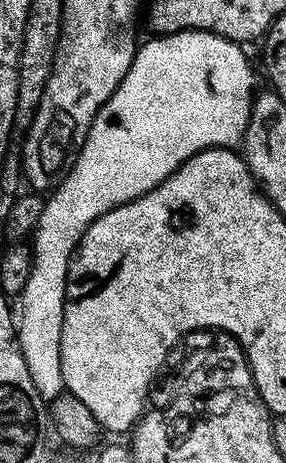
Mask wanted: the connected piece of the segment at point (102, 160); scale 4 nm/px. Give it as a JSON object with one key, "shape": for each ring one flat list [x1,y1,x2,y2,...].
{"shape":[[181,30,178,34,162,34,150,37,150,39,150,42,146,46,144,43,138,49,137,55,133,57,131,68,127,72,125,79,119,84,119,88,115,88,112,96,99,108,99,112,89,129,87,140,81,145,81,151,78,152,75,164,69,169,60,186,52,191,51,210,54,210,61,218,73,218,73,222,48,222,48,220,42,220,35,229,35,238,38,238,38,242,37,244,35,243,33,268,30,272,29,283,27,283,25,289,19,295,22,310,22,314,19,314,19,337,21,339,21,351,27,360,27,372,31,372,31,380,35,384,37,391,40,392,42,399,45,400,56,398,58,394,62,393,65,384,63,372,61,371,61,325,63,324,63,312,65,311,65,285,67,284,65,271,70,260,70,255,67,252,72,251,77,243,80,242,82,236,85,234,85,227,95,221,99,215,108,212,108,210,114,210,116,206,122,206,124,202,130,202,154,190,159,183,170,178,184,162,196,159,200,155,197,154,200,150,202,153,208,152,212,146,223,146,226,148,232,148,232,146,240,147,245,137,245,129,249,123,249,113,253,107,255,89,253,90,253,66,249,63,248,56,241,51,244,49,240,45,229,42,223,36,212,34,206,30]]}

